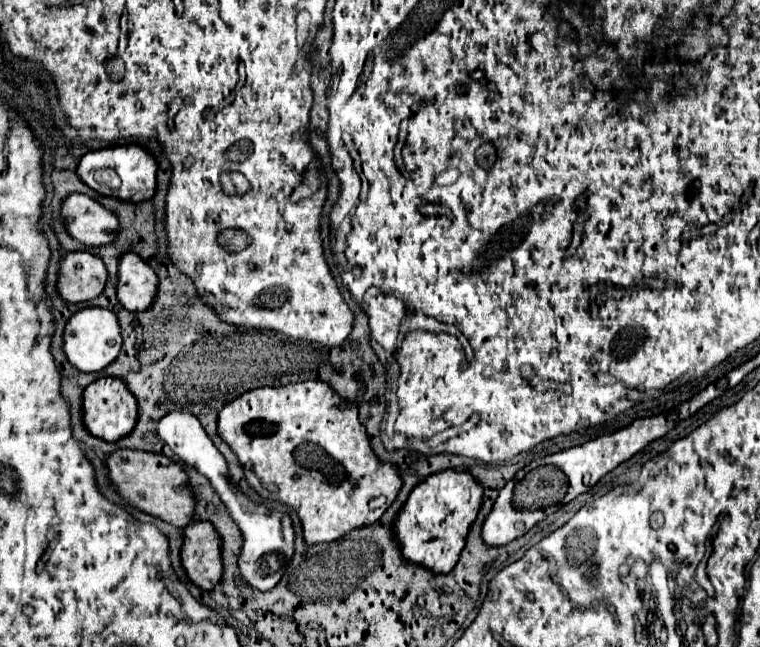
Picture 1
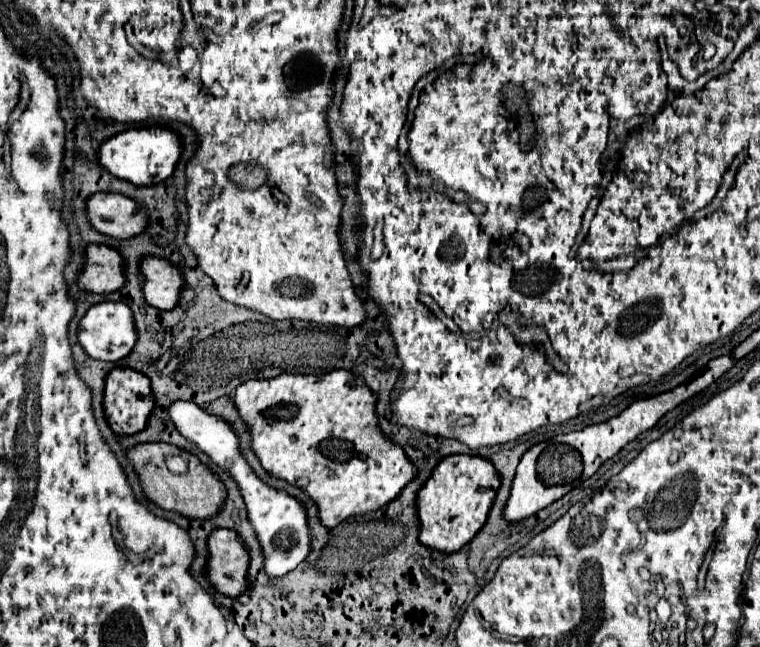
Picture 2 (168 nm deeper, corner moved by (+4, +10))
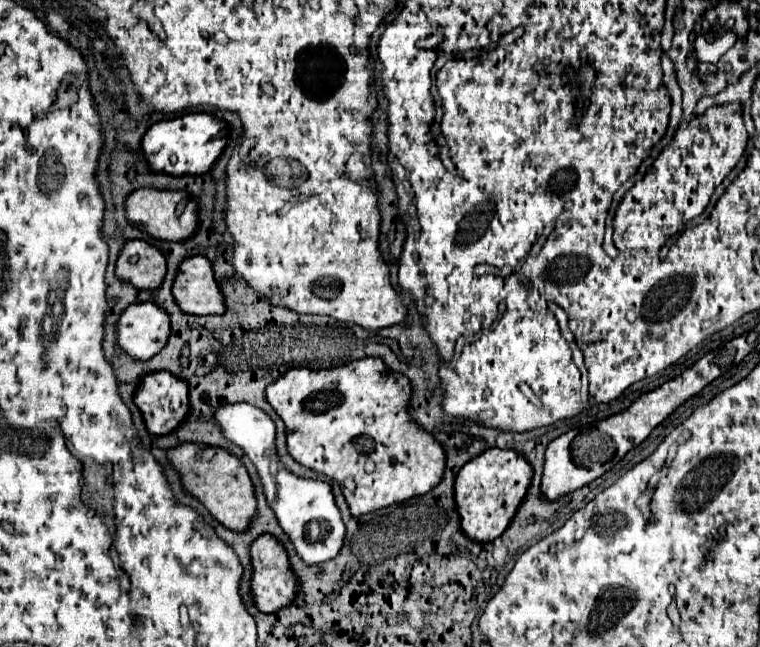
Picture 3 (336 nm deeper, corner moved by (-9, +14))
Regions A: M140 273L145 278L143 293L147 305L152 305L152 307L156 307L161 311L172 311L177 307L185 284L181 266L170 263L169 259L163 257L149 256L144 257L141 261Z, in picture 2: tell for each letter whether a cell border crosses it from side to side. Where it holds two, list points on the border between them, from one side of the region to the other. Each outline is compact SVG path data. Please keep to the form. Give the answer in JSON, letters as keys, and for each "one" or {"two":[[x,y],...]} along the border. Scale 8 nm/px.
{"A":"one"}

